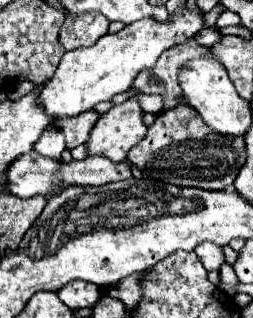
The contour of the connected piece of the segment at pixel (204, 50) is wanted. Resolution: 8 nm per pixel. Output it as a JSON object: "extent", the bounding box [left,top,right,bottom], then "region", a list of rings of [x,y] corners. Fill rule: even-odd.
{"extent":[131,38,211,110],"region":[[[191,38],[187,44],[169,48],[169,52],[163,52],[151,70],[139,72],[139,76],[133,80],[131,88],[141,94],[159,94],[163,98],[163,110],[177,108],[179,104],[185,104],[183,90],[177,80],[179,70],[189,60],[205,58],[205,56],[209,56],[209,52],[211,52],[211,48],[197,44],[195,38]]]}

